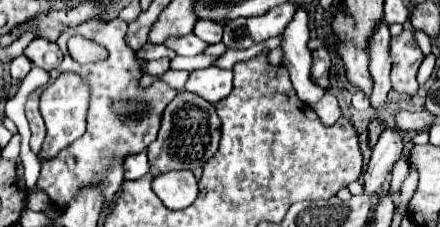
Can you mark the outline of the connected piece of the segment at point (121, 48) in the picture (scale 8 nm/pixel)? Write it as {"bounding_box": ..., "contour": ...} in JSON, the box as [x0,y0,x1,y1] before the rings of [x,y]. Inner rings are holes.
{"bounding_box":[37,19,177,211],"contour":[[[91,19],[77,27],[67,27],[57,39],[59,49],[63,51],[63,61],[59,67],[49,71],[51,81],[63,71],[75,71],[83,79],[87,79],[91,85],[87,131],[77,141],[73,141],[69,147],[65,147],[65,151],[57,153],[57,157],[41,159],[41,175],[37,179],[37,187],[49,195],[51,203],[55,203],[53,207],[59,207],[59,211],[63,211],[77,197],[77,193],[87,185],[93,185],[101,191],[103,209],[107,209],[113,203],[119,187],[125,181],[125,177],[123,177],[125,157],[145,151],[149,147],[149,143],[157,139],[157,131],[161,127],[161,115],[163,115],[165,107],[169,105],[169,101],[177,95],[177,89],[169,87],[161,79],[153,81],[149,87],[139,85],[139,81],[143,77],[145,61],[137,59],[135,51],[129,49],[129,45],[125,43],[125,33],[127,33],[127,23],[123,19],[111,19],[111,21],[93,21]],[[71,35],[83,35],[87,39],[97,41],[99,45],[103,45],[109,51],[109,59],[99,61],[99,63],[89,63],[89,65],[81,65],[81,63],[73,61],[67,51],[67,39]],[[115,99],[135,99],[135,101],[145,101],[145,103],[149,101],[149,103],[153,103],[151,105],[153,111],[149,111],[149,115],[145,115],[139,123],[137,121],[123,123],[111,111],[111,103]]]}

